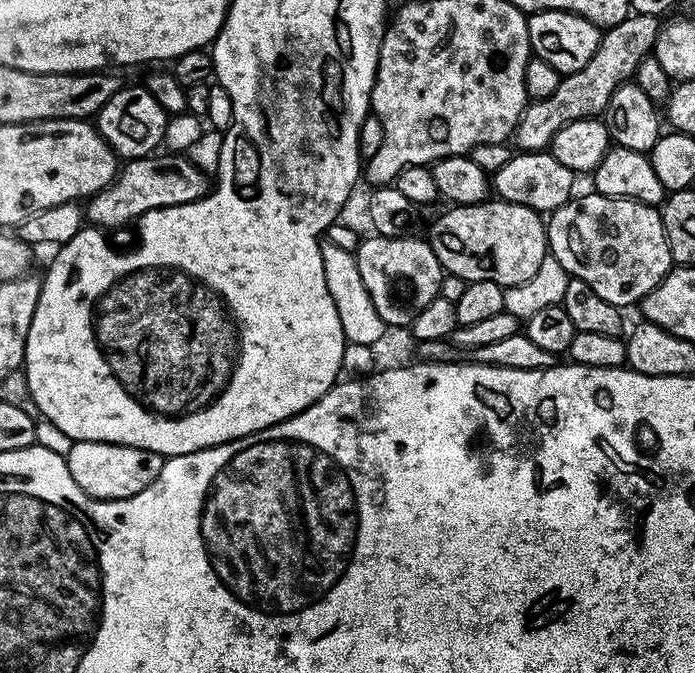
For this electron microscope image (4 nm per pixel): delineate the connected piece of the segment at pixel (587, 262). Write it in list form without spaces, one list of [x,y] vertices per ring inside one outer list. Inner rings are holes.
[[[595,190],[589,192],[589,196],[577,195],[547,217],[548,251],[551,256],[558,258],[558,262],[562,262],[562,266],[566,269],[571,279],[586,282],[586,286],[590,286],[590,290],[594,290],[594,294],[598,294],[598,298],[606,298],[606,302],[610,302],[621,310],[627,309],[627,304],[632,304],[632,306],[639,305],[644,296],[650,294],[650,290],[654,290],[660,285],[660,281],[668,275],[670,269],[673,267],[672,255],[668,249],[666,234],[664,233],[662,218],[660,217],[661,209],[651,204],[643,204],[637,200],[623,200],[622,198],[614,198],[613,196],[603,196],[601,192]]]

